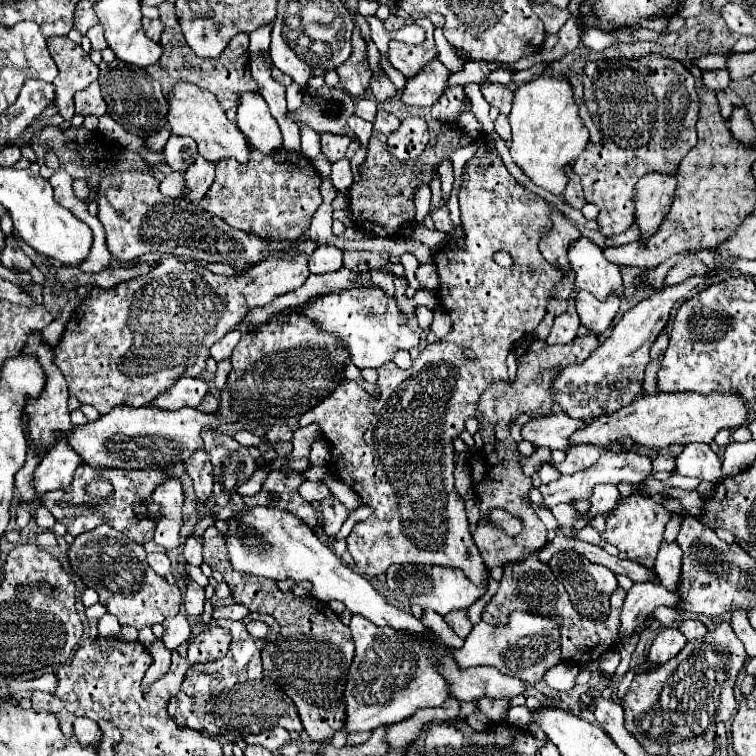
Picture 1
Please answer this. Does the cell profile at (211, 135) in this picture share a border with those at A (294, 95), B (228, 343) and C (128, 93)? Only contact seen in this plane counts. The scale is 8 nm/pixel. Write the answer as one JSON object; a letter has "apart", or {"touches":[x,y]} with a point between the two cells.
{"A":"apart","B":"apart","C":{"touches":[168,109]}}

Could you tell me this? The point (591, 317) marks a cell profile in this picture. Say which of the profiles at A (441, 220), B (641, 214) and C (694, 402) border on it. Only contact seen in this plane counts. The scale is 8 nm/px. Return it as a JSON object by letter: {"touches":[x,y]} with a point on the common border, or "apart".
{"A":"apart","B":"apart","C":"apart"}

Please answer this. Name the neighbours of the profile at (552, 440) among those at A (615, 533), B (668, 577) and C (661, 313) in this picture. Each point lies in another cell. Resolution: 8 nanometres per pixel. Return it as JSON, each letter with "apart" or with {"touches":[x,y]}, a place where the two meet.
{"A":"apart","B":"apart","C":{"touches":[575,416]}}

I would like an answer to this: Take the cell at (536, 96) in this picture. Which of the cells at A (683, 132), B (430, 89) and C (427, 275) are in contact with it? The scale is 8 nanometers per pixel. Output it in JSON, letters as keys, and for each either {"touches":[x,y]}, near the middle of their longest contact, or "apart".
{"A":{"touches":[580,153]},"B":"apart","C":"apart"}

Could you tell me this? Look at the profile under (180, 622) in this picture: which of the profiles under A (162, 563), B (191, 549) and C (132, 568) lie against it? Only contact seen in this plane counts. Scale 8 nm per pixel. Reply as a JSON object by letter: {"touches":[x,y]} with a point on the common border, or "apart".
{"A":"apart","B":"apart","C":{"touches":[169,617]}}

